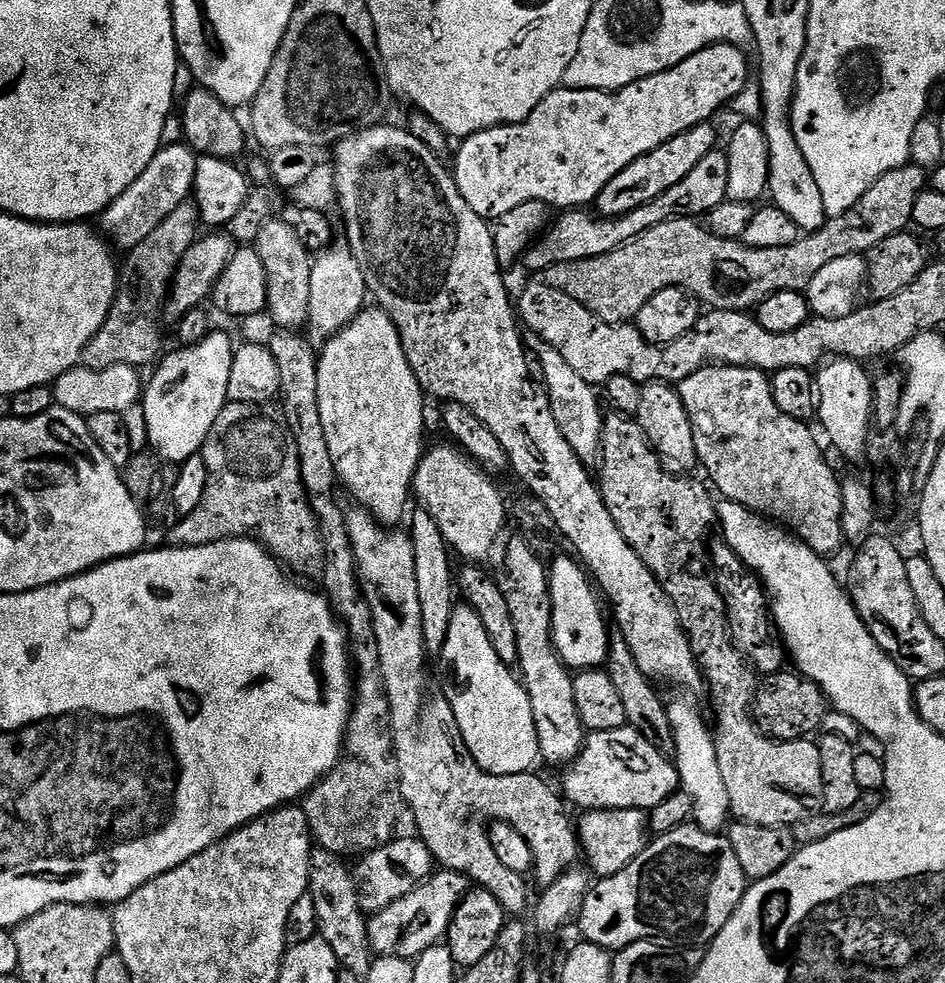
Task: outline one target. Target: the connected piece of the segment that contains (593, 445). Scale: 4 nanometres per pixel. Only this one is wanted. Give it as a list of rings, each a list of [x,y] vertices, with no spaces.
[[[529,335],[526,340],[526,348],[534,360],[534,355],[536,355],[536,360],[540,363],[540,372],[544,375],[542,388],[548,393],[548,405],[550,410],[554,410],[554,422],[558,422],[558,430],[562,430],[562,438],[570,442],[570,450],[578,454],[578,458],[584,465],[595,465],[600,455],[600,439],[605,417],[605,413],[600,412],[602,400],[597,389],[584,382],[581,375],[543,338]]]

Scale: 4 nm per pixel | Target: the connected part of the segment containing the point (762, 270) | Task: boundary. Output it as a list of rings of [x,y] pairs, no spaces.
[[[911,162],[906,163],[898,170],[882,174],[882,178],[878,178],[878,182],[874,182],[874,186],[870,186],[866,194],[862,194],[862,198],[858,198],[858,202],[854,202],[854,206],[846,210],[846,214],[831,217],[817,232],[801,235],[799,240],[786,246],[769,248],[752,248],[740,240],[718,238],[712,229],[699,219],[677,216],[675,220],[650,226],[650,230],[638,234],[638,238],[630,238],[630,242],[610,250],[610,254],[598,254],[598,258],[586,258],[576,262],[552,264],[547,270],[546,281],[551,287],[556,287],[564,294],[577,299],[594,315],[611,324],[633,321],[642,306],[650,298],[654,298],[654,294],[667,288],[682,288],[689,295],[699,298],[701,305],[718,312],[748,312],[775,292],[804,292],[810,286],[810,278],[814,278],[814,274],[818,274],[822,266],[827,266],[837,258],[867,254],[874,246],[878,246],[878,242],[905,231],[912,224],[914,202],[918,202],[920,193],[925,191],[925,188],[925,169]]]

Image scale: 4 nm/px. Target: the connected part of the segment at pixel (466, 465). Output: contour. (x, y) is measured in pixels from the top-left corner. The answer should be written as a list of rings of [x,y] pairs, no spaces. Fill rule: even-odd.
[[[455,446],[429,447],[421,456],[412,478],[414,496],[438,522],[444,541],[453,553],[465,556],[468,562],[484,562],[492,552],[506,520],[506,504],[483,467],[477,466],[465,453]]]

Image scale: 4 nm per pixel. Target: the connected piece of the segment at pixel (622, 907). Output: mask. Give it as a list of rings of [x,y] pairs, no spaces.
[[[689,822],[649,839],[634,862],[618,870],[618,874],[597,879],[589,887],[578,915],[580,932],[584,935],[581,937],[589,944],[597,944],[609,950],[619,950],[639,940],[657,938],[689,940],[692,944],[704,946],[720,933],[726,922],[730,922],[749,883],[727,835],[708,832],[695,822]]]

